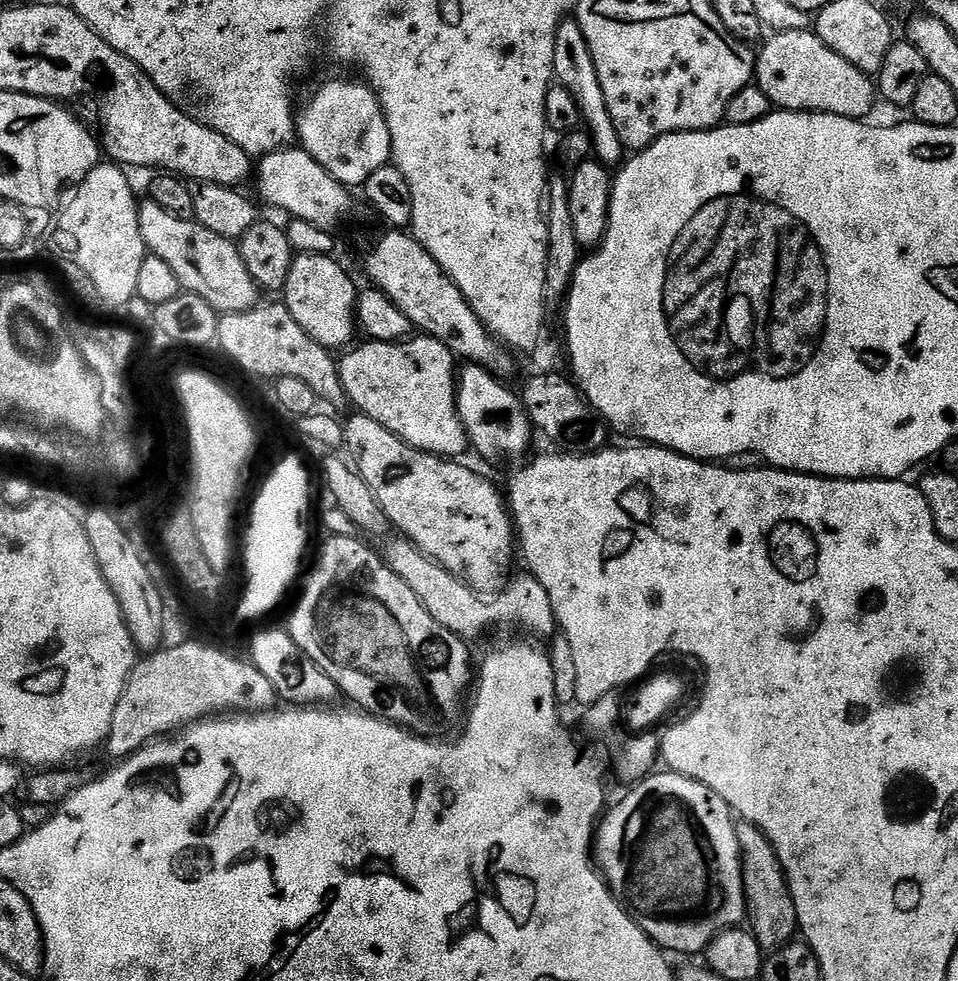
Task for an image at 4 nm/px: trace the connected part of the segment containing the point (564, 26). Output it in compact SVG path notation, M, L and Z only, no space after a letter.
M565 18L558 26L554 38L552 74L555 83L559 87L570 90L574 102L578 104L583 127L592 141L591 155L605 166L623 164L626 159L626 149L622 138L618 138L614 118L610 118L610 106L606 106L606 94L602 94L602 84L598 82L598 72L594 70L594 58L590 54L590 48L586 46L582 26L578 26L575 18Z

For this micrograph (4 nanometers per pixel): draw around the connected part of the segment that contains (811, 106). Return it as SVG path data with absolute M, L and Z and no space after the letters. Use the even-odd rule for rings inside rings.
M815 31L778 32L768 39L763 41L764 49L759 49L754 80L771 98L777 109L826 116L845 116L858 121L871 117L868 115L871 114L876 102L878 103L877 85L870 79L869 73L858 70L853 64L846 62L842 54L834 54L830 46L826 46L816 37Z

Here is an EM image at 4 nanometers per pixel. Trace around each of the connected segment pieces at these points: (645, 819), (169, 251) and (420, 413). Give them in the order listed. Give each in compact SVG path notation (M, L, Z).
M671 770L663 771L657 771L653 775L645 776L635 786L629 787L632 789L613 808L611 805L603 813L594 837L594 863L613 896L624 905L625 909L632 911L631 918L633 922L652 939L653 944L667 950L669 953L703 953L711 940L716 939L721 932L727 932L730 928L741 927L746 920L748 903L744 897L744 866L740 858L740 843L736 833L737 821L734 819L732 809L729 808L724 799L718 793L710 791L705 784L697 780L691 780L689 776L683 776Z
M151 198L140 204L140 229L145 249L162 258L162 262L178 274L185 293L200 295L220 314L245 312L261 303L262 289L250 278L239 247L233 241L214 234L214 230L206 230L206 226L197 224L195 219L183 220L166 214Z
M423 334L413 335L397 343L371 342L357 343L351 350L339 357L338 371L340 381L344 387L345 397L350 401L357 413L374 418L386 430L390 430L402 442L406 442L411 448L418 448L422 452L431 452L433 456L445 458L460 458L469 447L468 435L464 433L464 427L460 421L460 415L456 410L456 386L458 383L458 364L442 342L438 342L433 336Z

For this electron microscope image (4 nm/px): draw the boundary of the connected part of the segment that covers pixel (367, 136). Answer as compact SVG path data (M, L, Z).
M332 80L329 84L324 84L308 101L304 104L304 109L299 109L296 116L296 136L298 137L299 147L310 154L310 158L314 158L314 162L318 162L318 166L322 166L322 170L326 170L339 184L347 186L349 189L359 189L366 182L366 178L370 178L370 174L374 174L374 170L385 167L392 158L392 143L390 142L390 126L386 126L386 118L384 111L380 106L380 99L367 83L359 82L355 84L352 80Z

